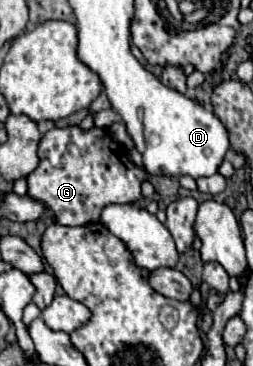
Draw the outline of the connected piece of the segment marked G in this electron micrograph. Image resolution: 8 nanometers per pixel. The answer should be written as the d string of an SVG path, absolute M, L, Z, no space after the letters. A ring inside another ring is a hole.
M78 125L54 127L46 131L38 145L40 163L28 179L28 195L52 209L60 225L98 223L100 211L112 203L134 203L140 195L140 185L150 175L136 165L128 165L126 149L112 139L106 129L92 127L88 131Z

